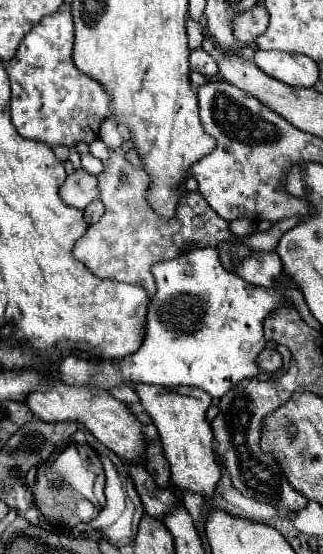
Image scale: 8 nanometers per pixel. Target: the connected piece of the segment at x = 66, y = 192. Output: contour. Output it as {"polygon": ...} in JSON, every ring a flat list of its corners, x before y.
{"polygon":[[77,169,71,175,67,175,65,185,59,187,59,197,71,207,85,209,93,199,99,197,97,179,87,171]]}

